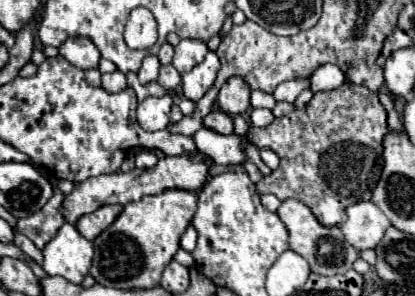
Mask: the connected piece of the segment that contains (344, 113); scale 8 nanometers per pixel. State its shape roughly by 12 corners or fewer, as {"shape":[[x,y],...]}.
{"shape":[[362,85],[248,129],[280,167],[258,193],[304,201],[322,225],[370,201],[388,133]]}

